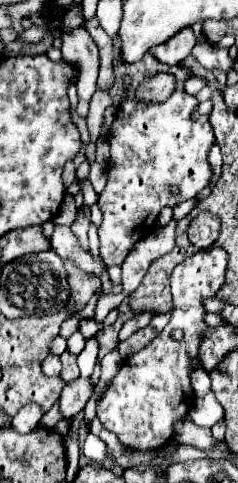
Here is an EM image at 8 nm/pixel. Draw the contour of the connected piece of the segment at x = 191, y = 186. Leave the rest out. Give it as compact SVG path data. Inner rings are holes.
M150 51L136 63L124 63L122 57L114 61L116 81L108 89L112 97L122 97L124 101L118 105L116 121L112 123L108 143L110 143L110 163L108 163L108 183L100 193L98 205L104 213L102 225L98 227L100 237L100 255L104 263L122 265L128 251L136 241L148 237L154 229L156 215L162 207L176 207L182 201L196 197L212 177L212 167L208 163L208 149L214 143L214 133L208 123L208 115L196 115L198 99L184 91L186 79L192 77L188 67L182 65L166 65L160 63ZM156 73L172 73L178 81L174 95L166 103L138 105L134 99L134 89L150 79ZM122 75L132 77L132 85L124 91ZM178 185L180 193L170 195L168 187Z

